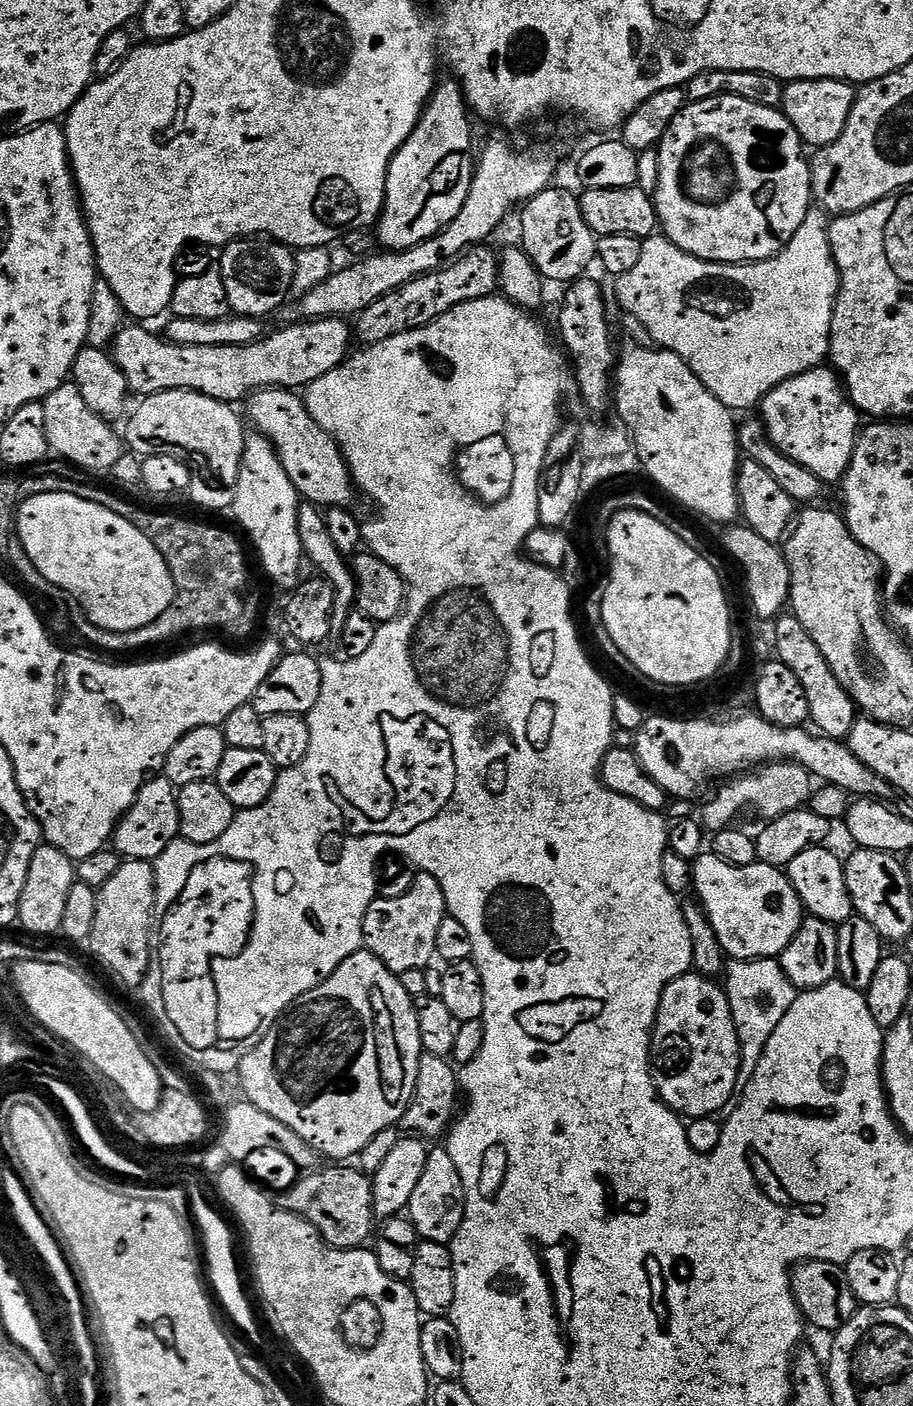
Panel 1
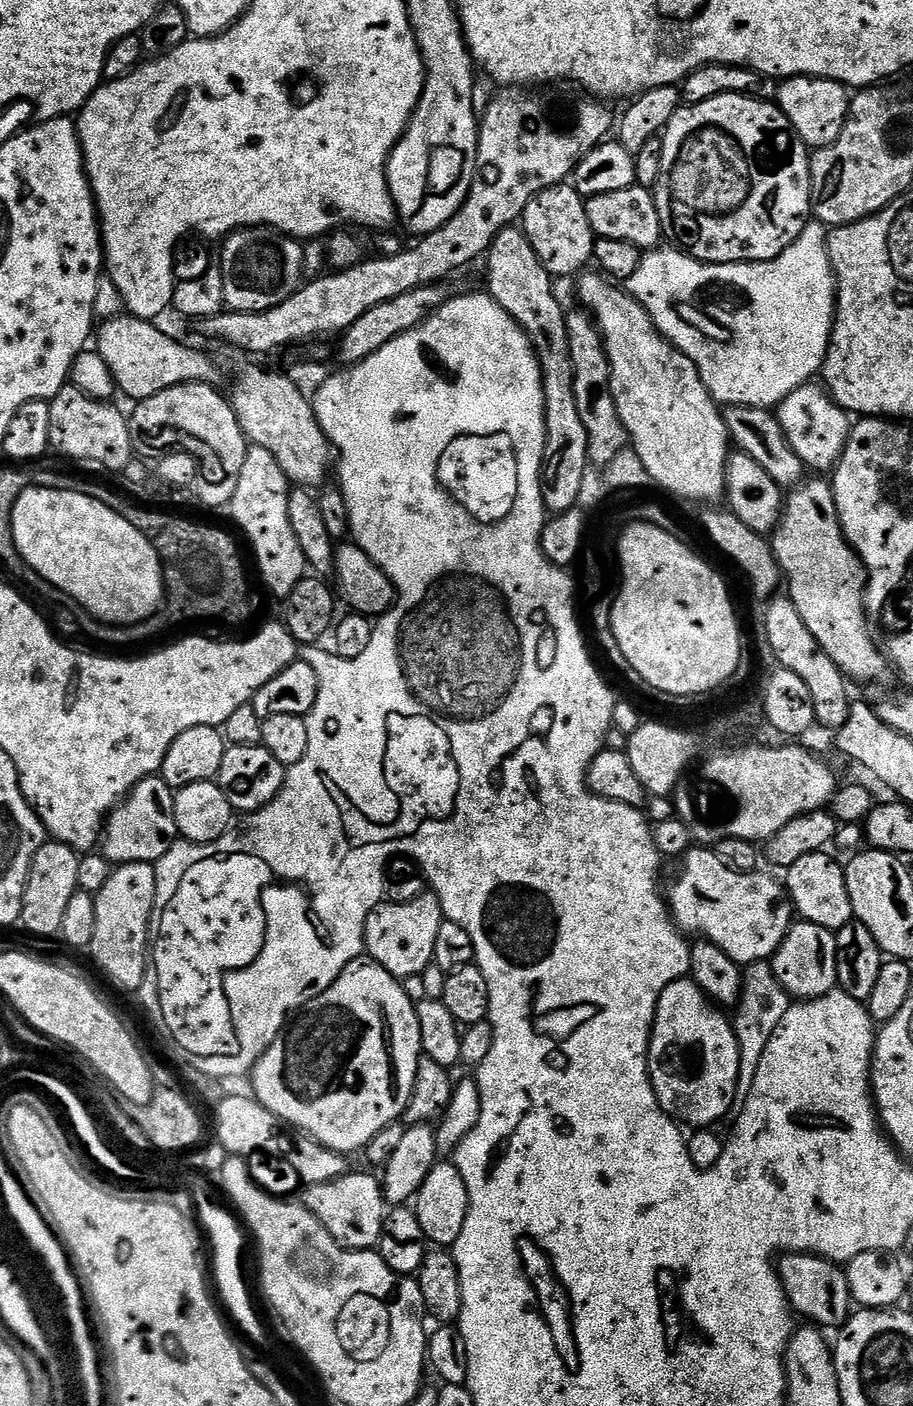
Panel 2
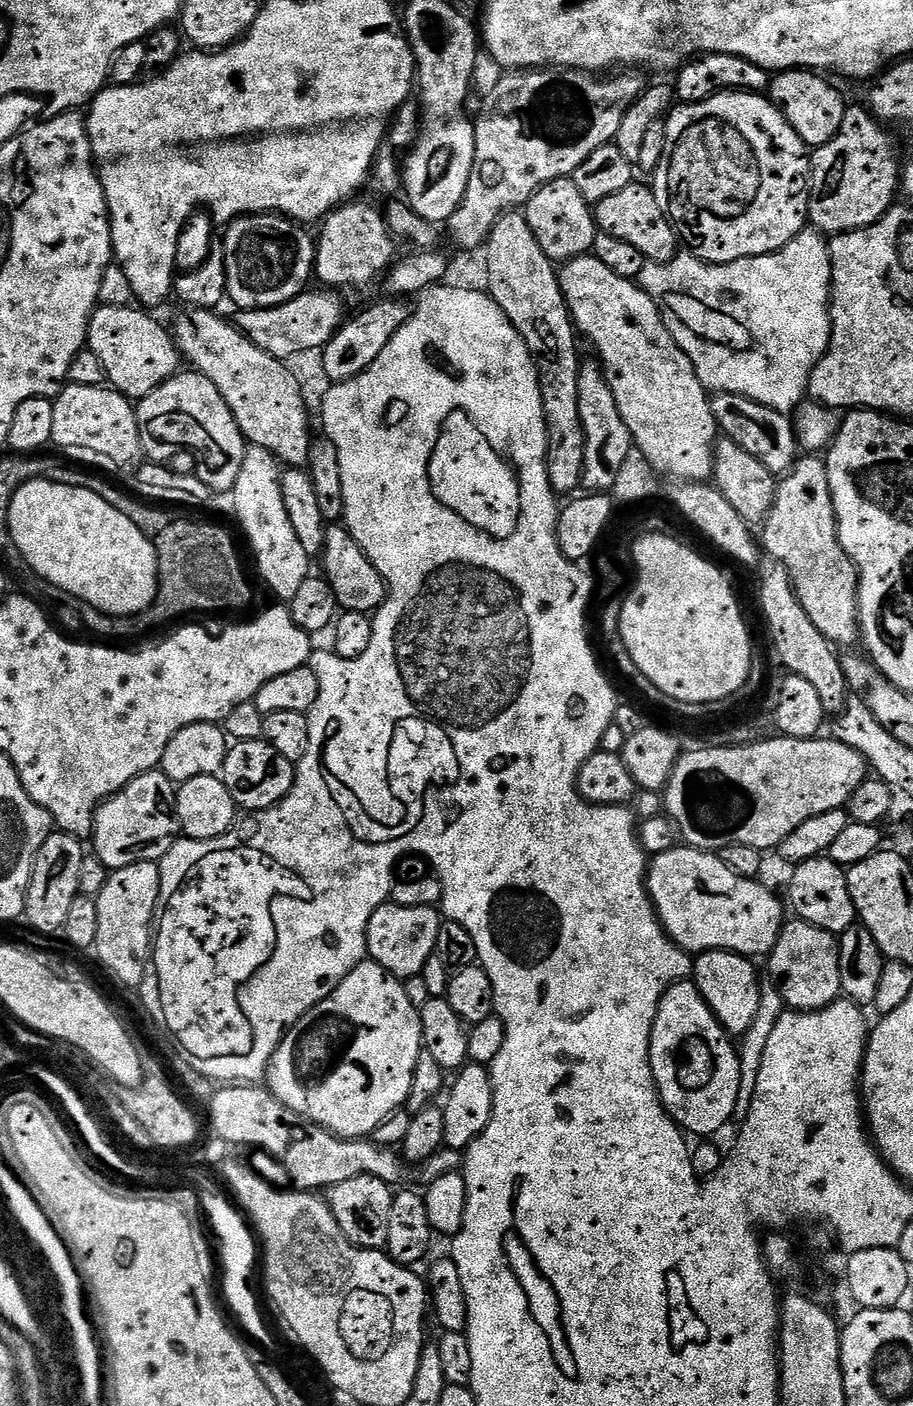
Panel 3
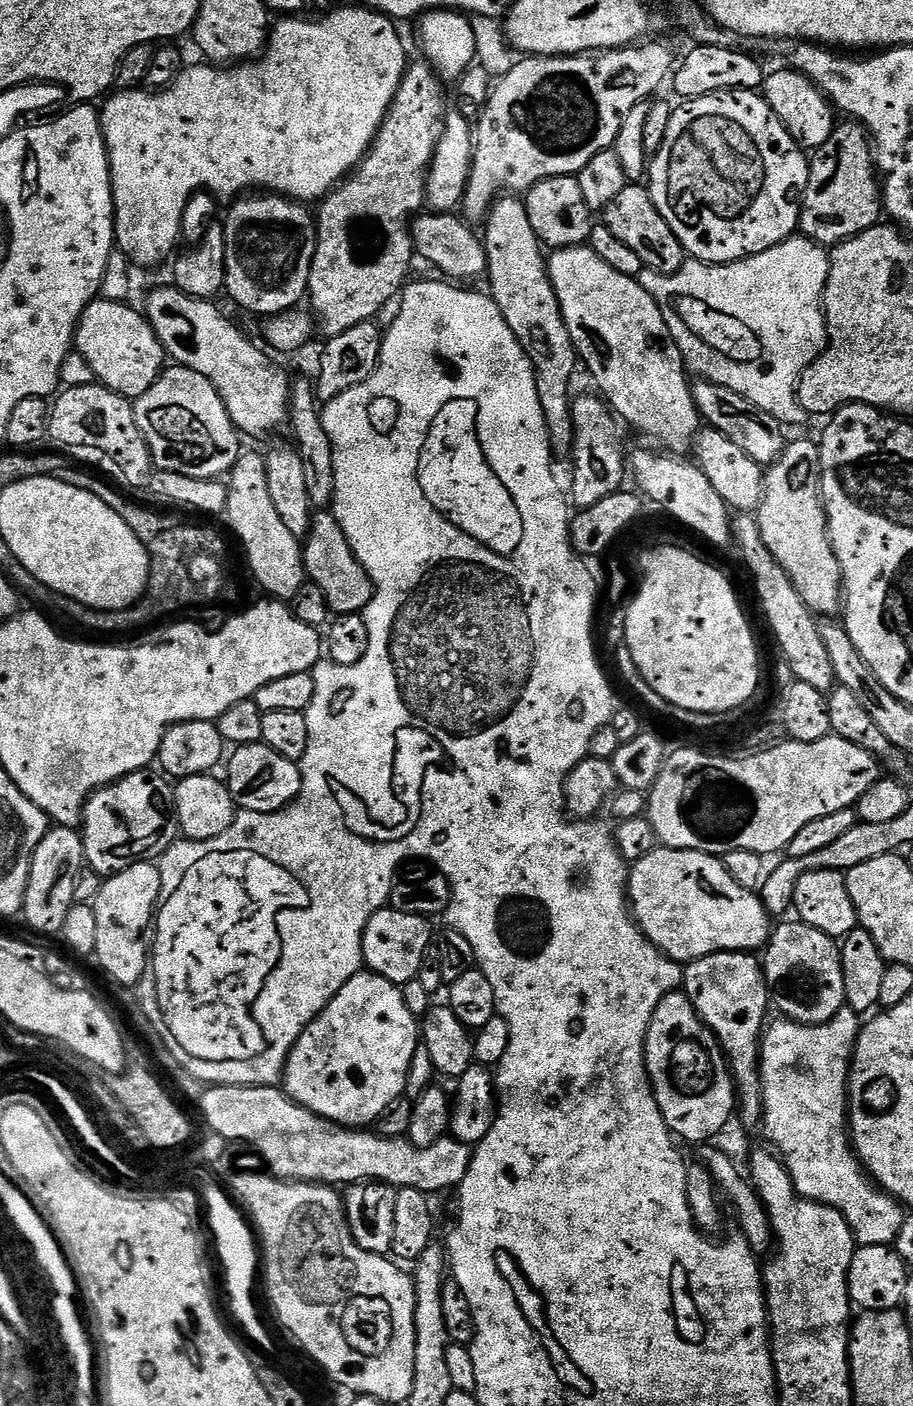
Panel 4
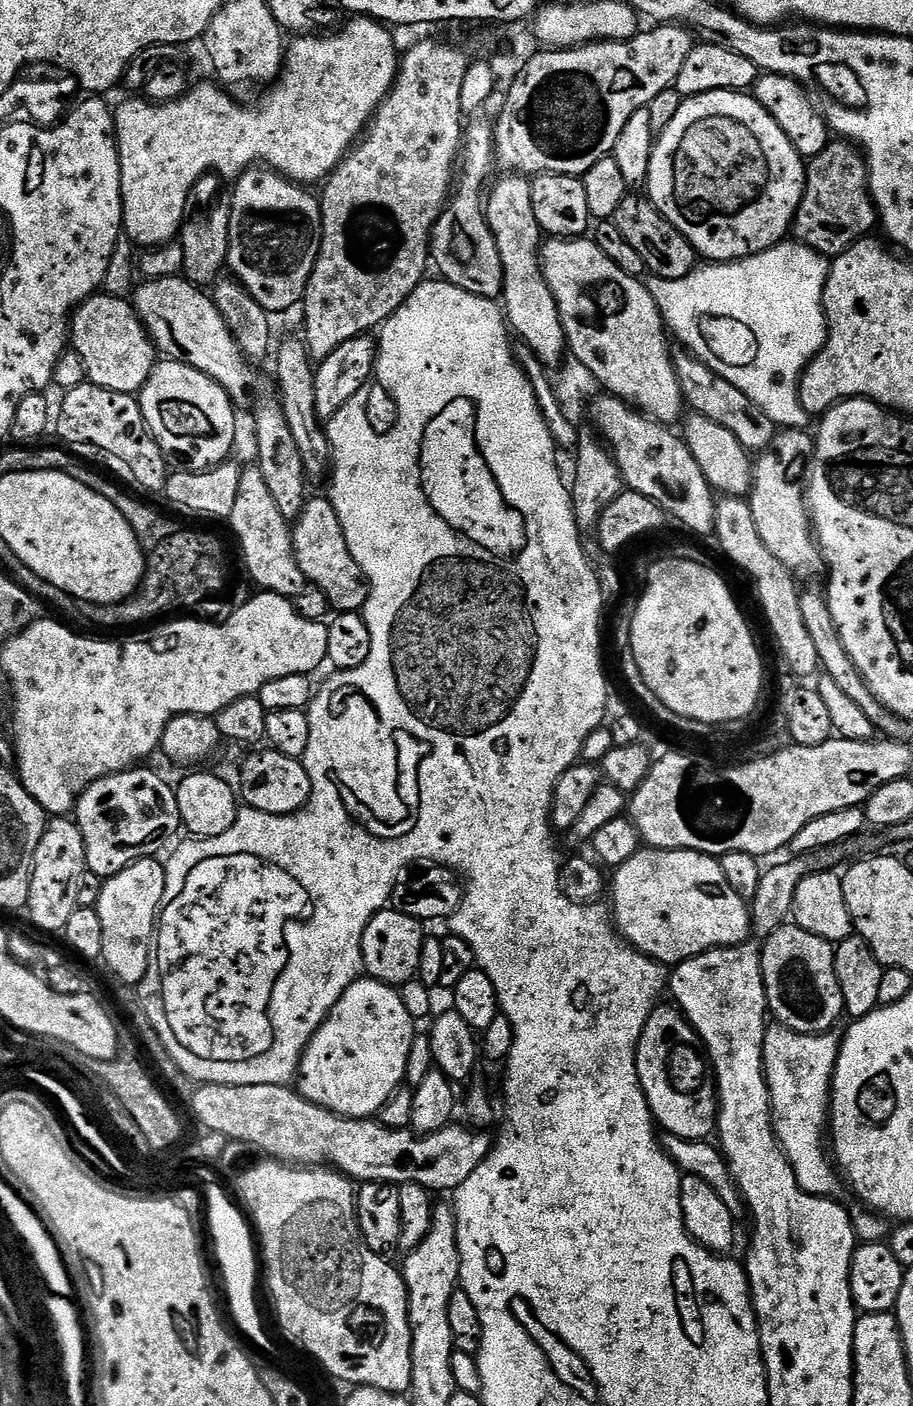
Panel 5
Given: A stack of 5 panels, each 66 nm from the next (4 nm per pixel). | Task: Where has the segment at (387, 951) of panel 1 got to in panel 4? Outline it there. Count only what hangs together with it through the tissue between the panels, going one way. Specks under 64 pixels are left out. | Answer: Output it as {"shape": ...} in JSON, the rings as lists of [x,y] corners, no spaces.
{"shape":[[[391,906],[380,908],[372,915],[364,931],[363,967],[397,986],[417,979],[434,944],[434,931],[428,924],[431,923],[427,916],[406,914]]]}

